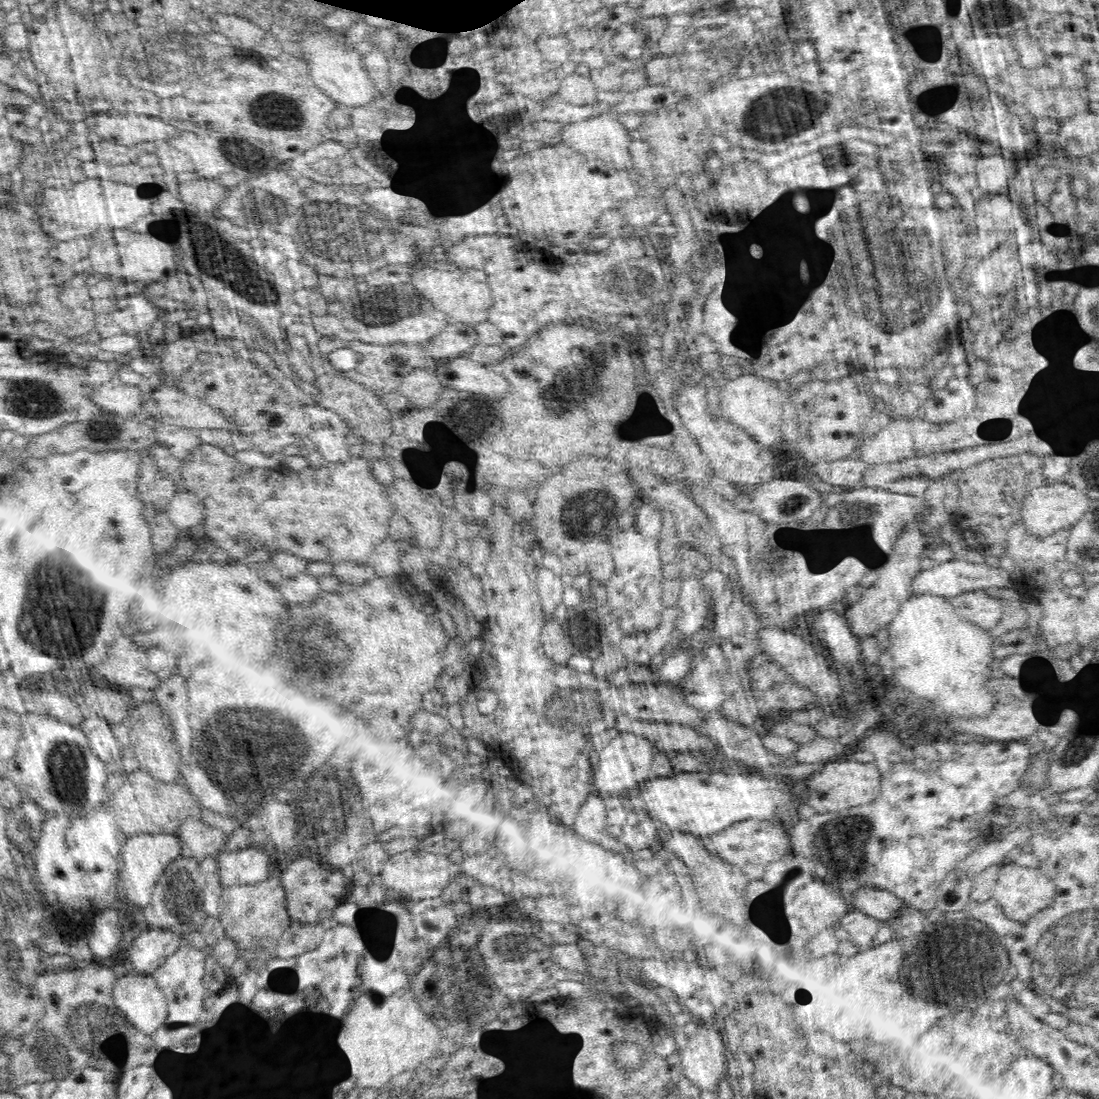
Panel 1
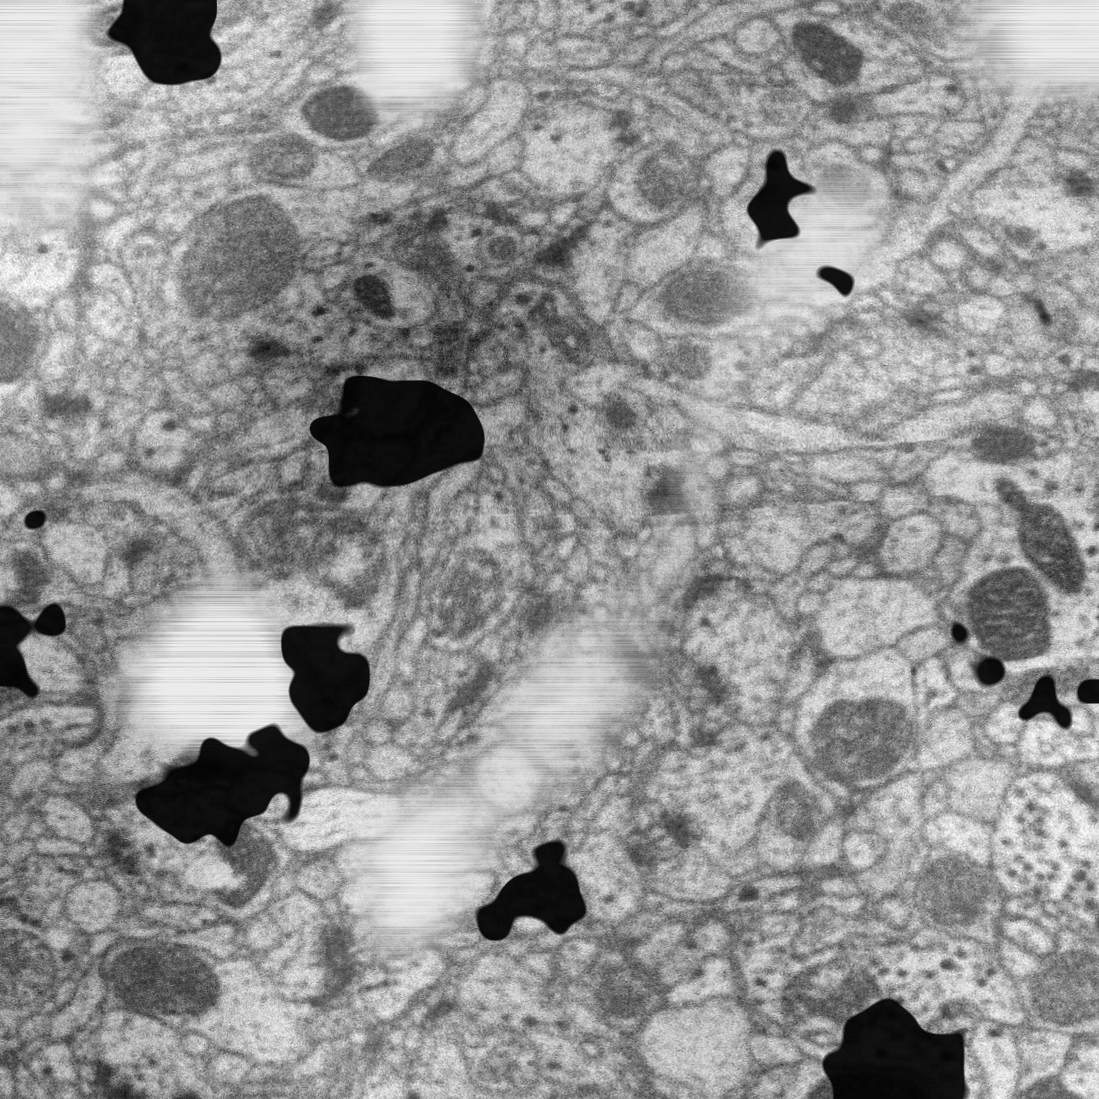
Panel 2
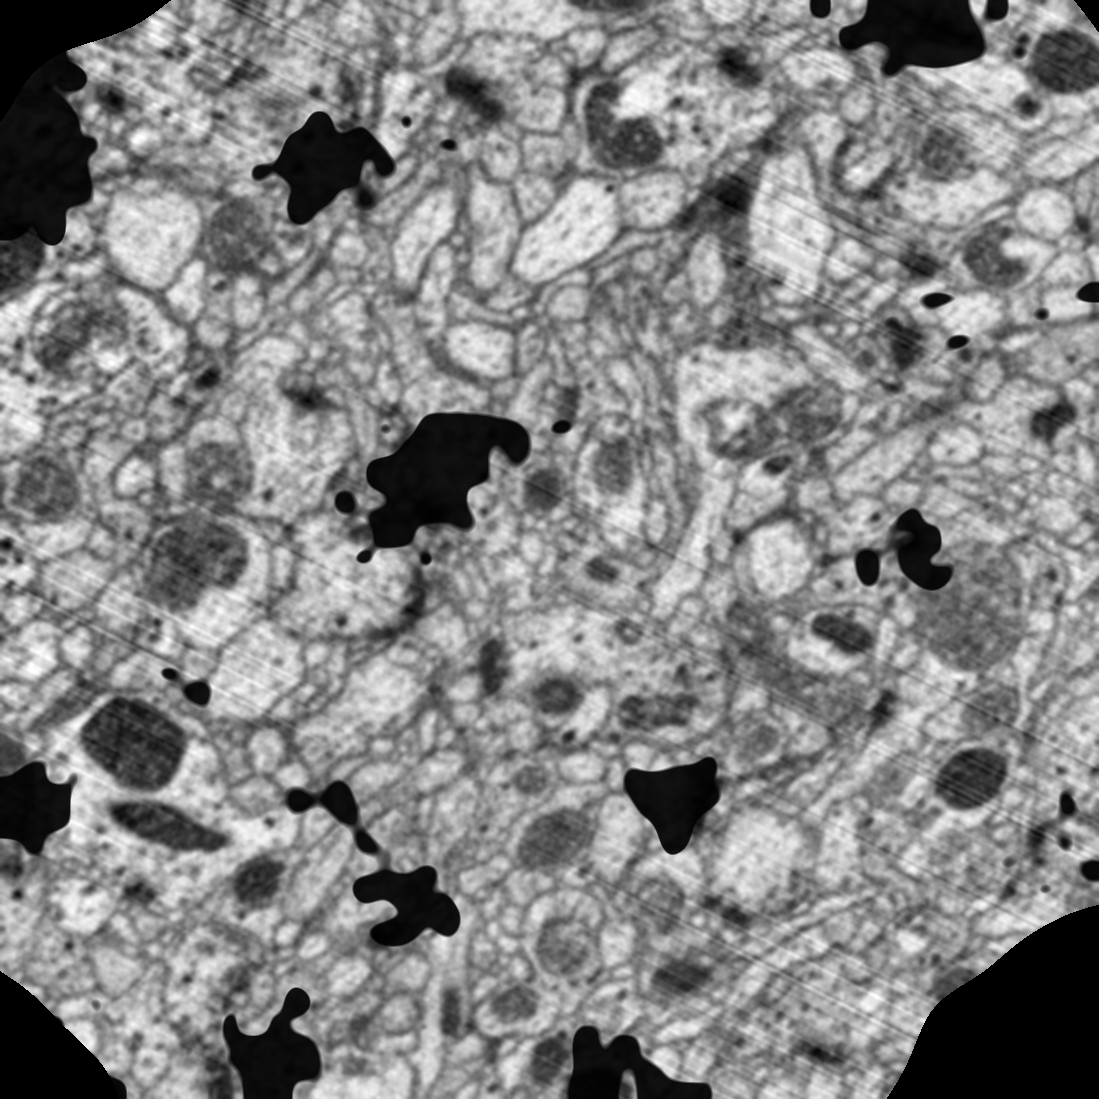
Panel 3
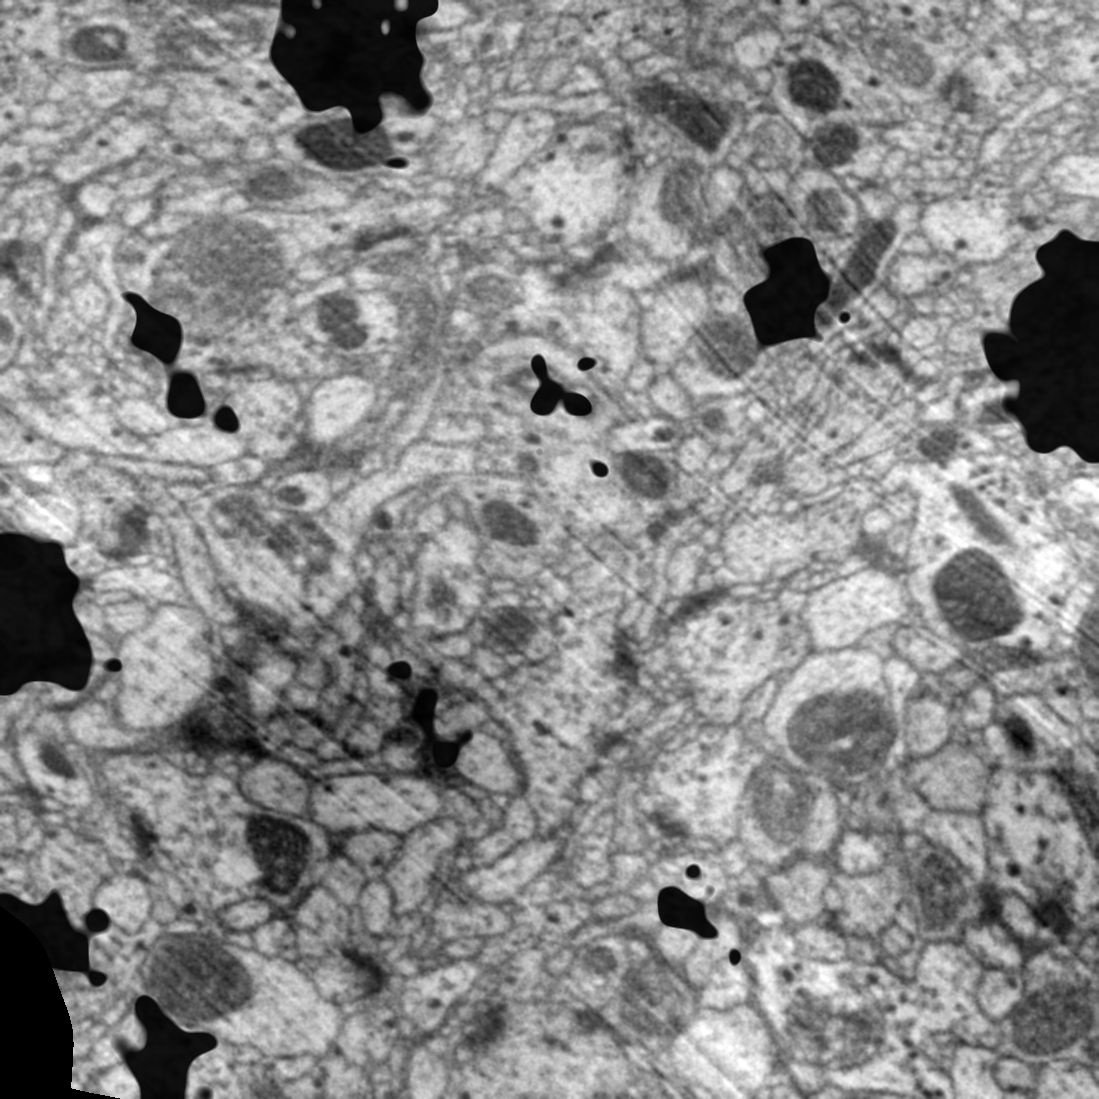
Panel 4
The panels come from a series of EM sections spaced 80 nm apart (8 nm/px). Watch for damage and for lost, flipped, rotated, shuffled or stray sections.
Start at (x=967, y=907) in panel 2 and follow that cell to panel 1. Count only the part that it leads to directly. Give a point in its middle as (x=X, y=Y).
(x=178, y=902)

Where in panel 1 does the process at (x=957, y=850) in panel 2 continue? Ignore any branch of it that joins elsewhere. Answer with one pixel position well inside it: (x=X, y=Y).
(x=143, y=859)

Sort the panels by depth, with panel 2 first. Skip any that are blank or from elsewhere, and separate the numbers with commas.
2, 3, 4, 1

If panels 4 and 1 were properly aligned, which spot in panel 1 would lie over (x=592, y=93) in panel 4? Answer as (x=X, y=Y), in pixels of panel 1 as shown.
(x=536, y=122)

